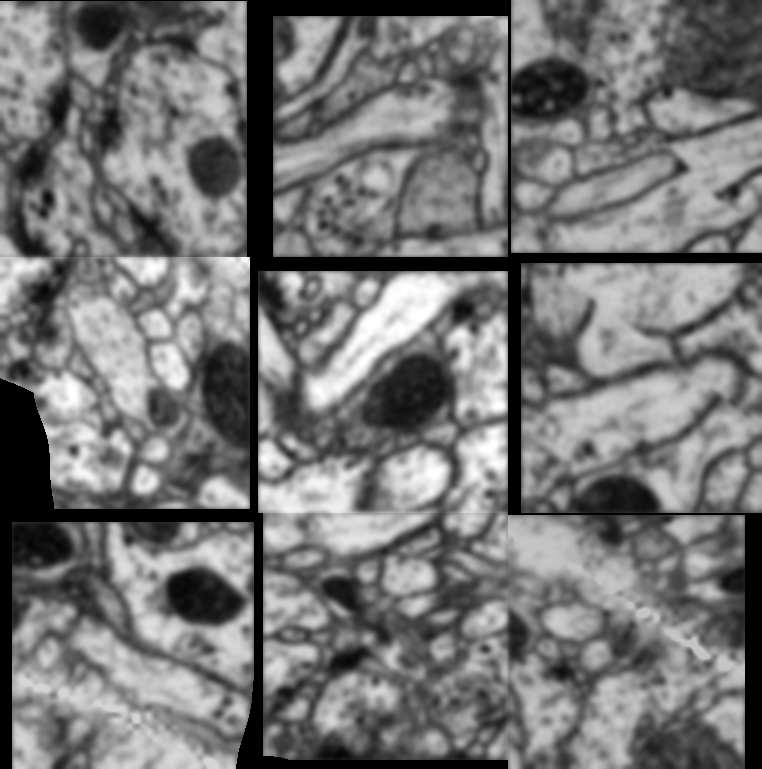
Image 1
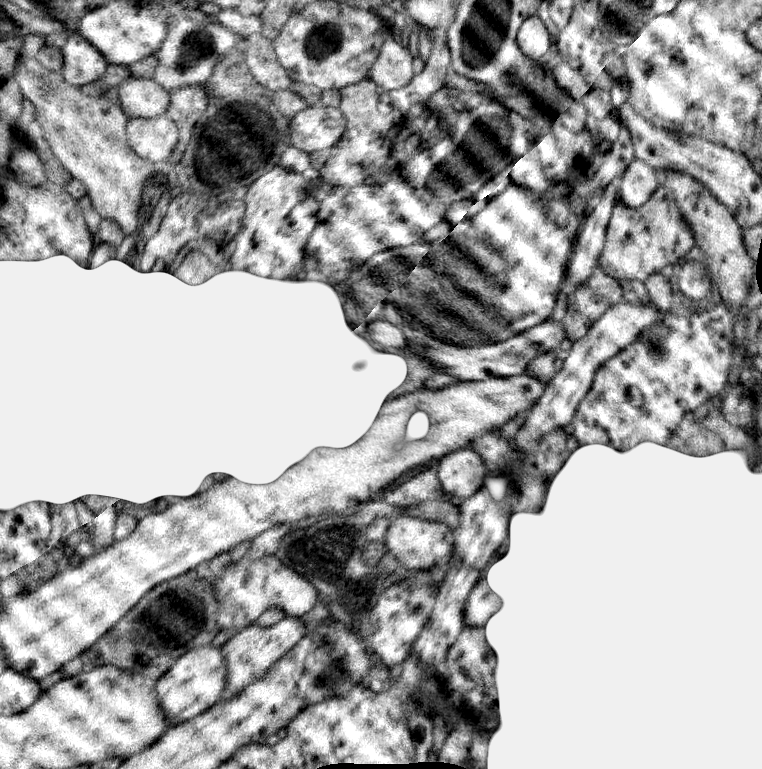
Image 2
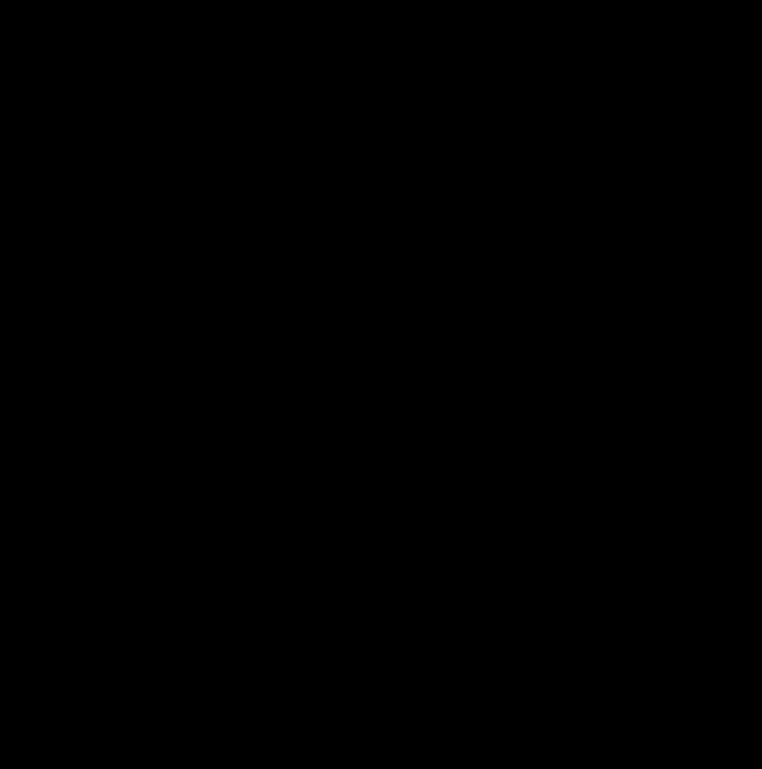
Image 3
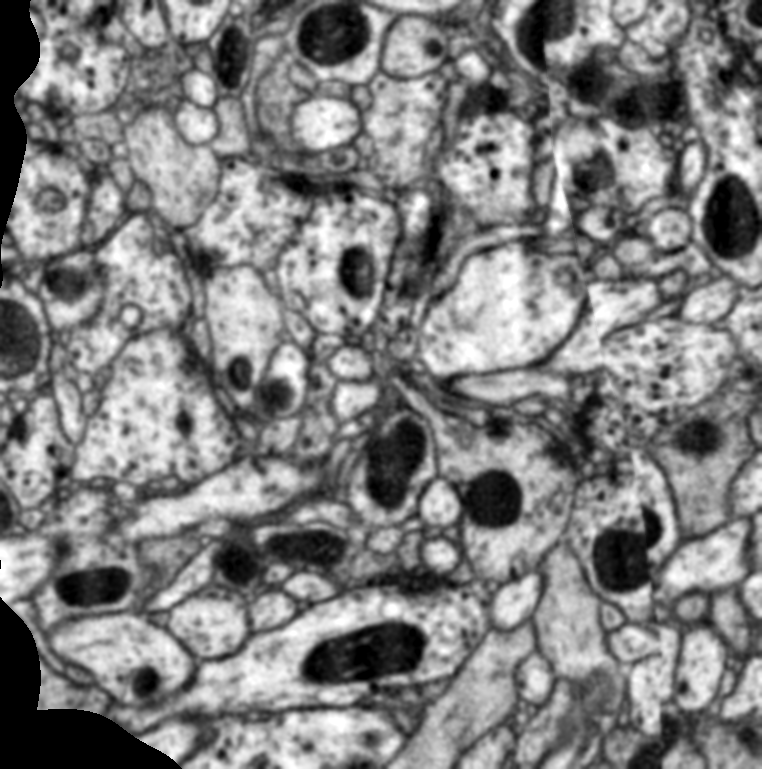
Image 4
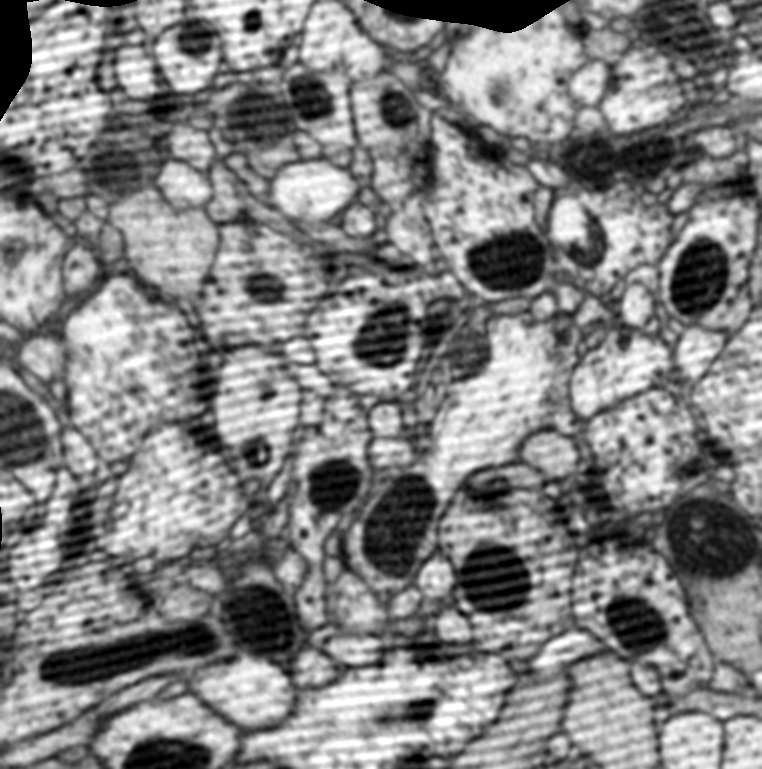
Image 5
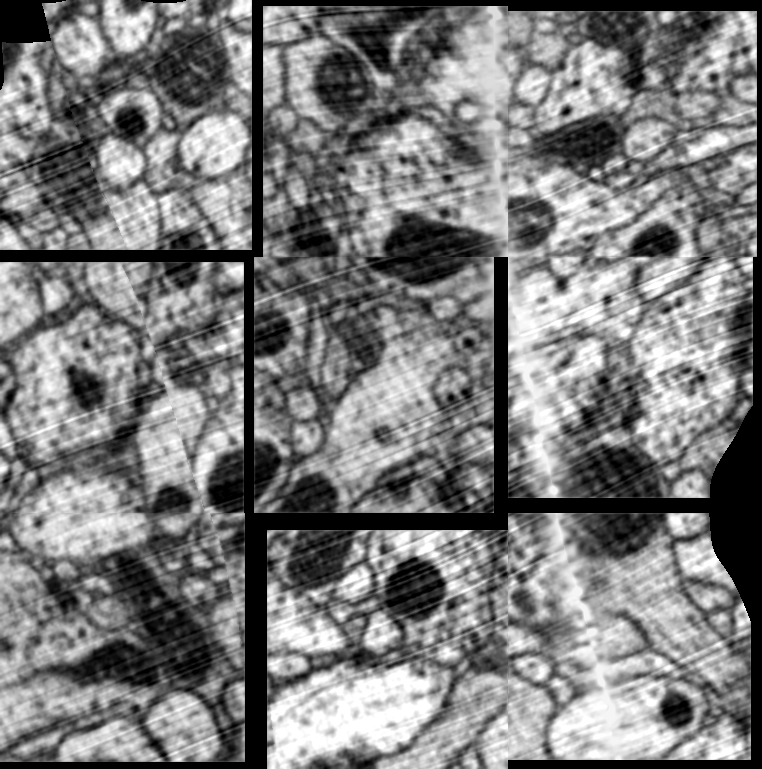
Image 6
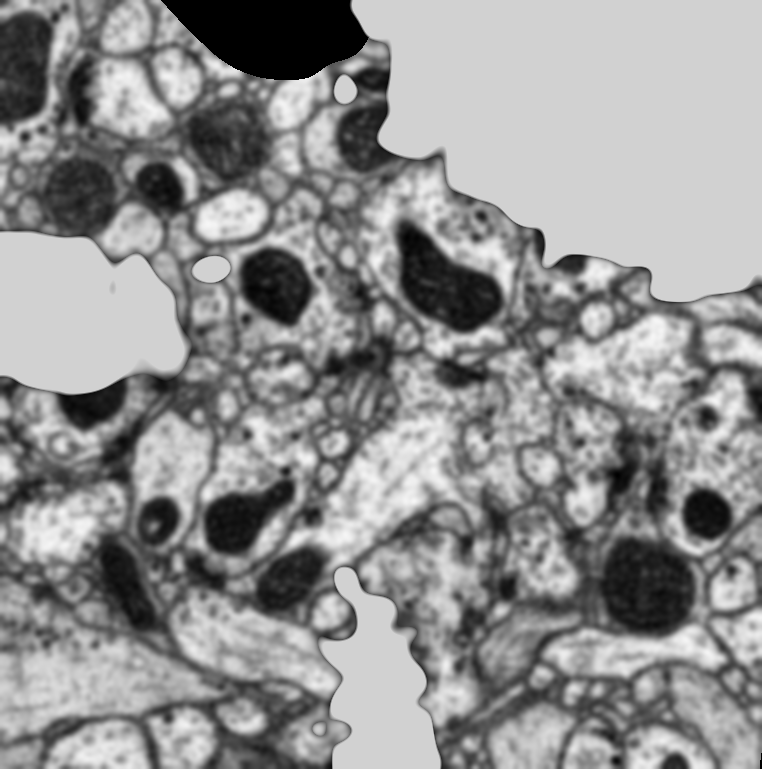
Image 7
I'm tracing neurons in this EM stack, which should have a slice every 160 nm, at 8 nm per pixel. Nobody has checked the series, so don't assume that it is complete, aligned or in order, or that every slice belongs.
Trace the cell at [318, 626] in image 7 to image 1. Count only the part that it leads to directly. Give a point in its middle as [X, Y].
[465, 521]

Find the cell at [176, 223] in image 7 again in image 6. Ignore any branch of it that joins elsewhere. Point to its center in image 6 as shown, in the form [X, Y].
[164, 170]

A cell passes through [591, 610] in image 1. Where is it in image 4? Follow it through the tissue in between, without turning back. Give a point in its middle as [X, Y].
[321, 124]

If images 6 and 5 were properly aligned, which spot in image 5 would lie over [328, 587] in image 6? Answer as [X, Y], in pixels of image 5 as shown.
[396, 574]

